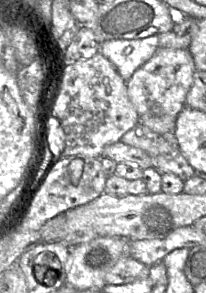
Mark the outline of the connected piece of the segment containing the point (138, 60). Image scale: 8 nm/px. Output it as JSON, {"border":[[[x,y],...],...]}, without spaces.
{"border":[[[154,35],[143,39],[105,41],[99,52],[115,66],[127,82],[158,49],[158,35]]]}

